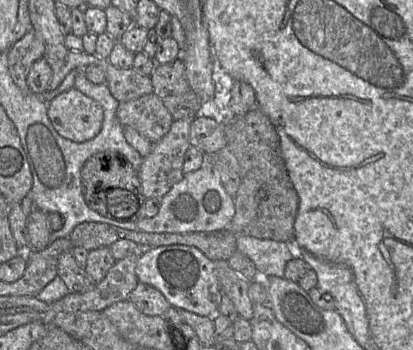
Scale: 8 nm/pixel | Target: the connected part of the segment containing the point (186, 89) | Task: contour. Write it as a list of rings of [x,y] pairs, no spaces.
[[[181,58],[156,64],[150,79],[153,93],[163,102],[173,120],[197,117],[202,103],[187,81]]]

